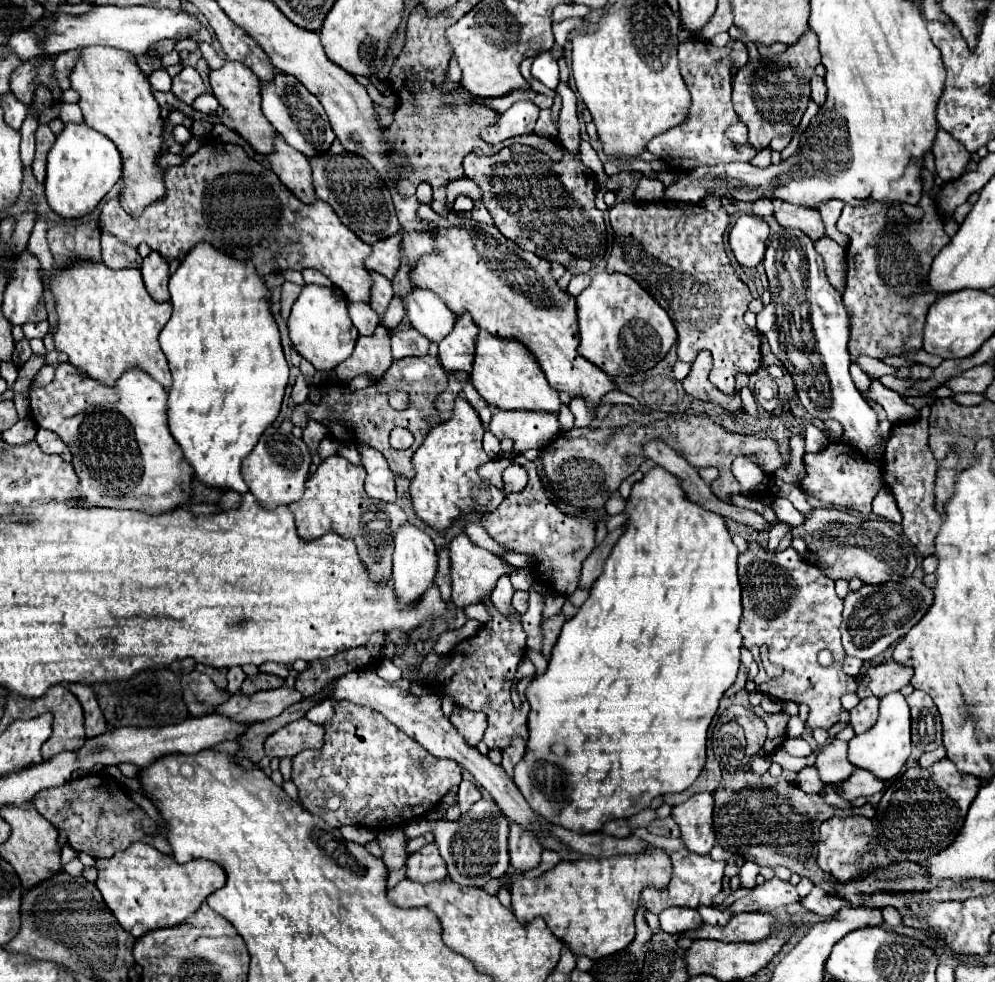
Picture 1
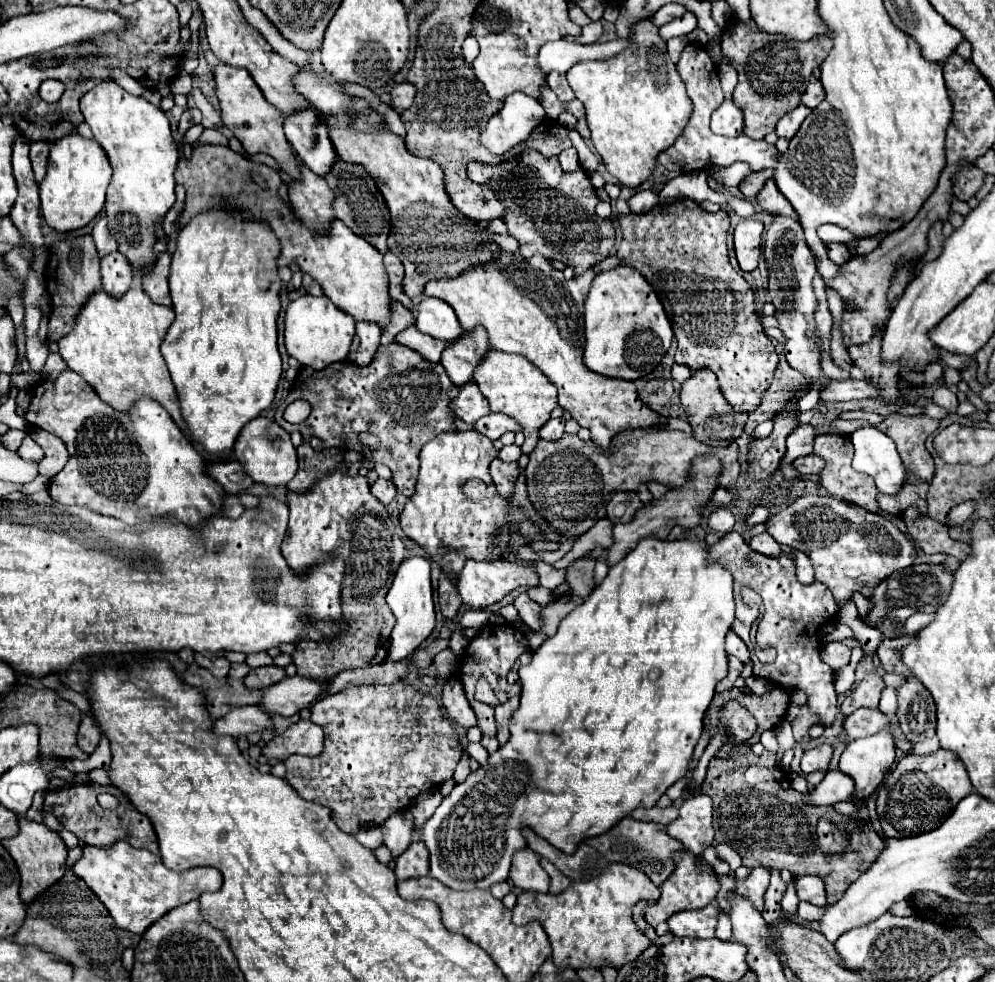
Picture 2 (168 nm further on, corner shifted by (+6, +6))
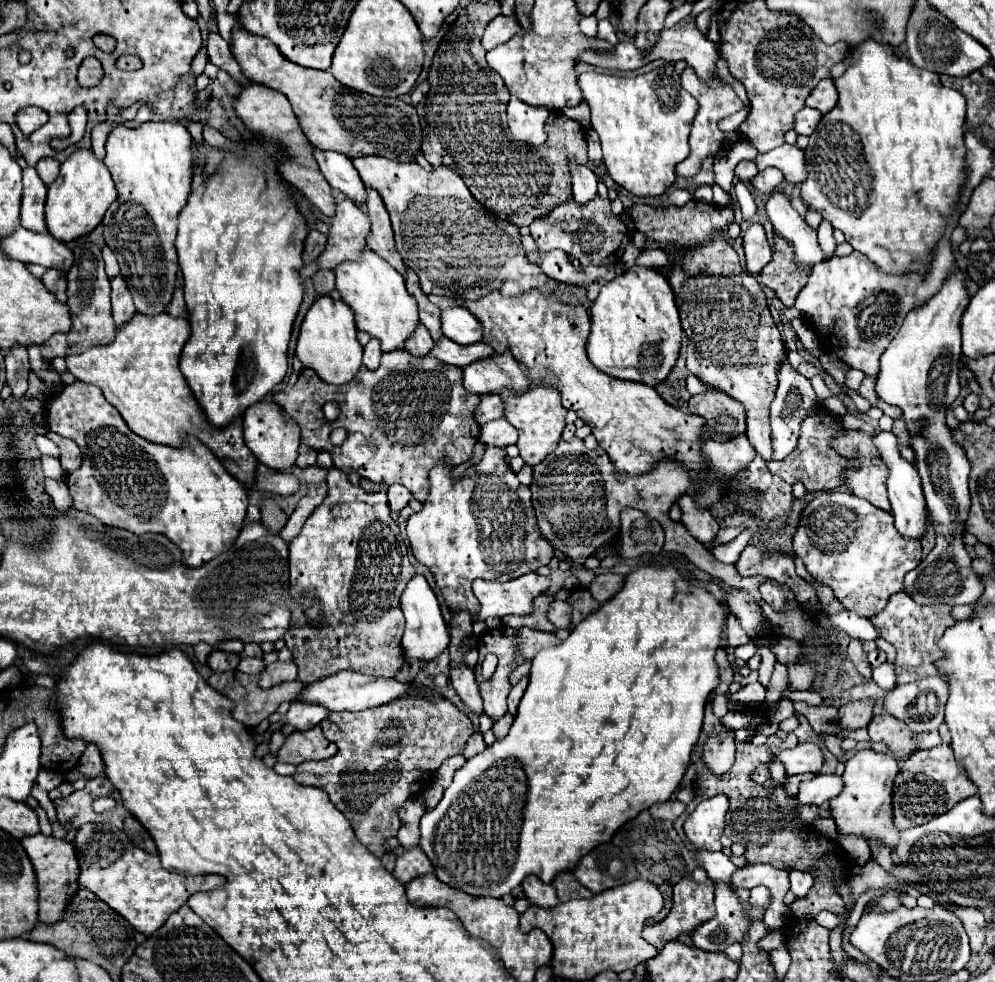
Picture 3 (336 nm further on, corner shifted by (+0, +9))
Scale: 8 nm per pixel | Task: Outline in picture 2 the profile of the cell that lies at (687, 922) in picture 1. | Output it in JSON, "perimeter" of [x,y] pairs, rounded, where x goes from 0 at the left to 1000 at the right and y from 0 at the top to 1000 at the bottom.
{"perimeter":[[[710,922],[706,928],[681,928],[681,932],[673,932],[669,938],[673,948],[681,954],[718,954],[720,946],[720,922]]]}

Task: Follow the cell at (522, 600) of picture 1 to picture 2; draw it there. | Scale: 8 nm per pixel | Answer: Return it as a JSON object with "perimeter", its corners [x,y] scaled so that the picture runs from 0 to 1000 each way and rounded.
{"perimeter":[[[525,604],[525,606],[521,606],[521,608],[517,610],[517,618],[521,620],[523,630],[525,630],[535,643],[539,643],[539,641],[543,638],[543,616],[537,614],[529,604]]]}

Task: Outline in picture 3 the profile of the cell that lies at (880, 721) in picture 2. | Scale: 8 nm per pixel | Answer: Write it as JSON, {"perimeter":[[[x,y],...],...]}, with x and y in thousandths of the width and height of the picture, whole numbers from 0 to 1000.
{"perimeter":[[[894,727],[878,729],[872,737],[872,747],[876,756],[888,756],[896,764],[896,768],[903,768],[903,772],[907,774],[923,764],[919,745]]]}

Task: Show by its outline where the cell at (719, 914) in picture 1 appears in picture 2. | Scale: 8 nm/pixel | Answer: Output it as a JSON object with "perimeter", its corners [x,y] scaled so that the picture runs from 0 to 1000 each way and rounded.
{"perimeter":[[[722,924],[722,942],[720,942],[720,954],[726,958],[734,958],[736,956],[736,940],[730,928],[726,928]]]}

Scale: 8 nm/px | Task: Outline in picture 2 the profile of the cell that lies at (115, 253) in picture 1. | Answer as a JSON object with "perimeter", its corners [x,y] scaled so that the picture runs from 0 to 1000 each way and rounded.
{"perimeter":[[[121,256],[103,262],[101,272],[103,272],[103,292],[107,294],[107,298],[121,302],[133,288],[135,272],[131,272],[131,266]]]}

